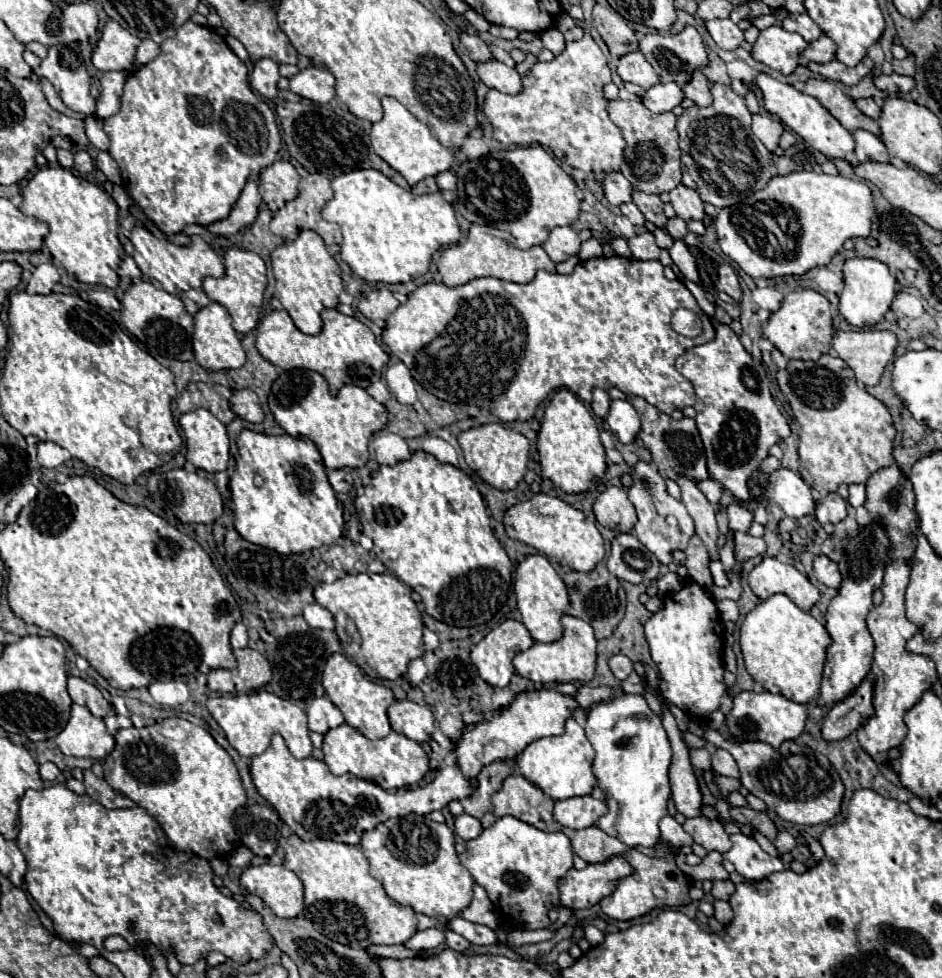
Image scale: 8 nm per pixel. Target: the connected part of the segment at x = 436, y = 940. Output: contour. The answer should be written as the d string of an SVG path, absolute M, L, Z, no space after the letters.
M430 928L430 930L424 930L424 932L416 932L408 942L404 942L406 948L418 950L418 952L434 948L438 944L444 944L444 932L440 928Z

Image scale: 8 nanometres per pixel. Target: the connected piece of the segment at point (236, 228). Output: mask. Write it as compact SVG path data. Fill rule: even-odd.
M252 176L252 178L248 178L248 182L246 182L238 202L234 204L230 216L208 226L208 230L214 234L220 234L220 236L232 236L232 234L240 232L244 226L250 226L256 220L260 202L262 202L262 196L258 192L256 176Z

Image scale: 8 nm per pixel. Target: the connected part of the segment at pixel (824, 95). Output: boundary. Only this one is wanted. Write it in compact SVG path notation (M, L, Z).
M808 78L802 92L808 96L814 96L848 132L862 128L872 134L880 134L876 120L860 114L860 110L856 110L854 100L850 96L846 96L836 82Z

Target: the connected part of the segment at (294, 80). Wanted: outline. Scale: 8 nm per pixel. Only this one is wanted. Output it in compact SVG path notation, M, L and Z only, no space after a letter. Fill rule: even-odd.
M310 66L300 70L296 76L290 78L290 90L302 98L308 98L318 104L328 104L336 96L336 78L330 70Z

